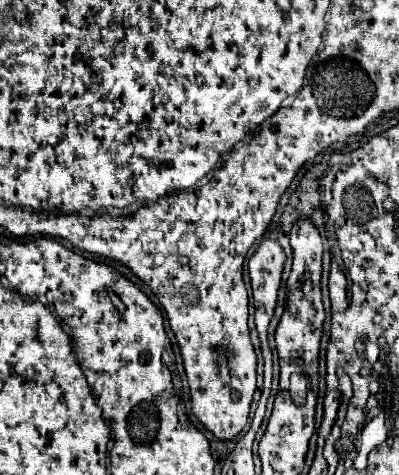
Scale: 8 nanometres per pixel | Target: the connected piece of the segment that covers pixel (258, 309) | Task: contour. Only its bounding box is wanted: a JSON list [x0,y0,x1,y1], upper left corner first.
[249,238,285,394]

